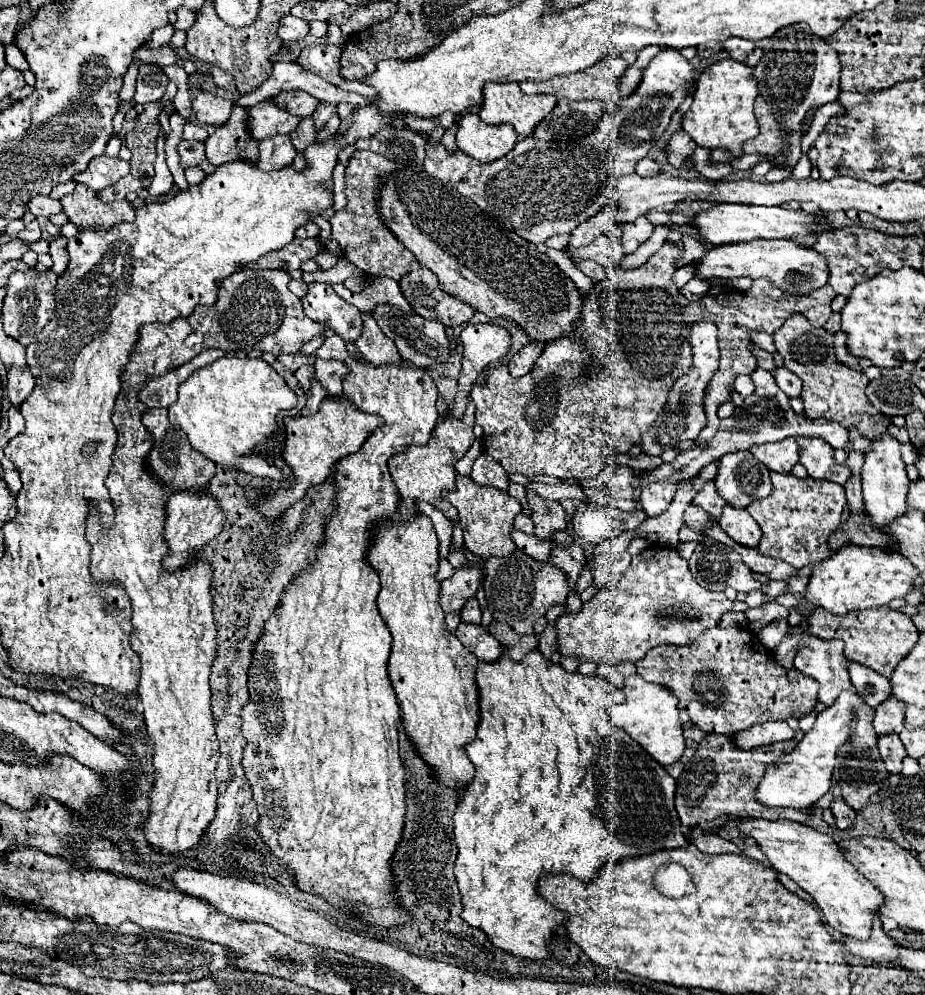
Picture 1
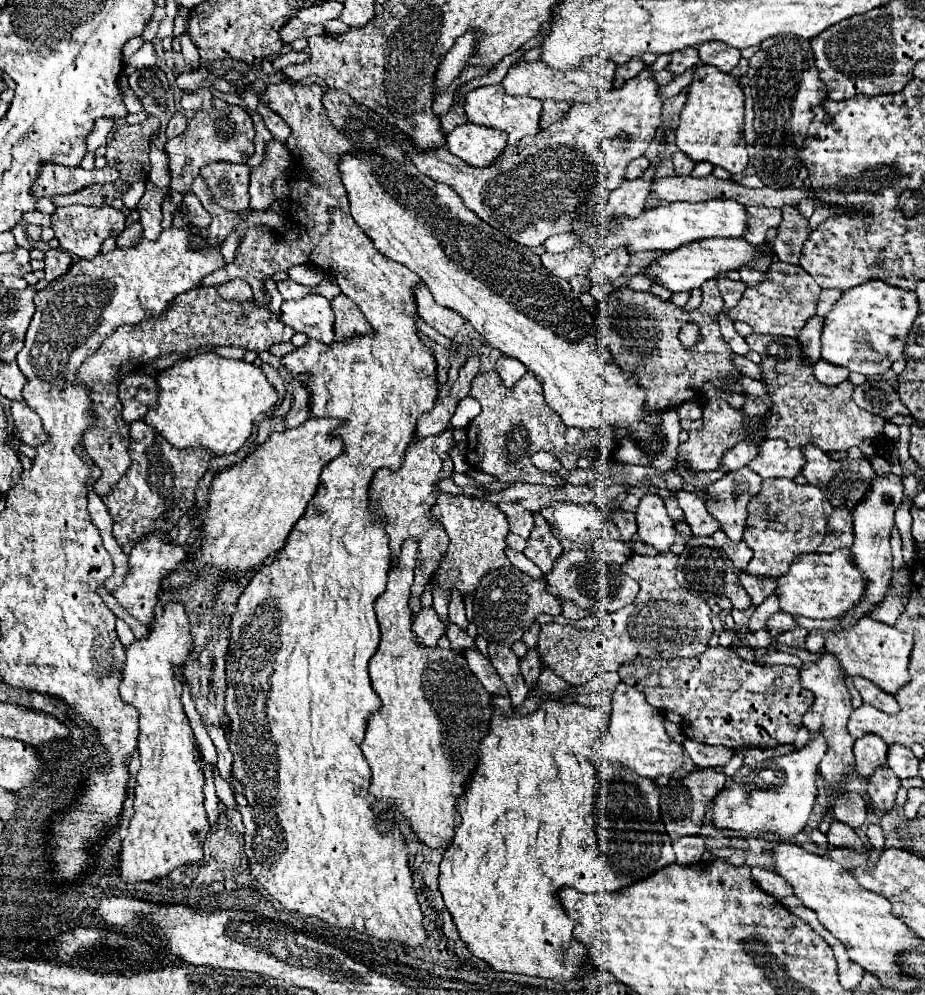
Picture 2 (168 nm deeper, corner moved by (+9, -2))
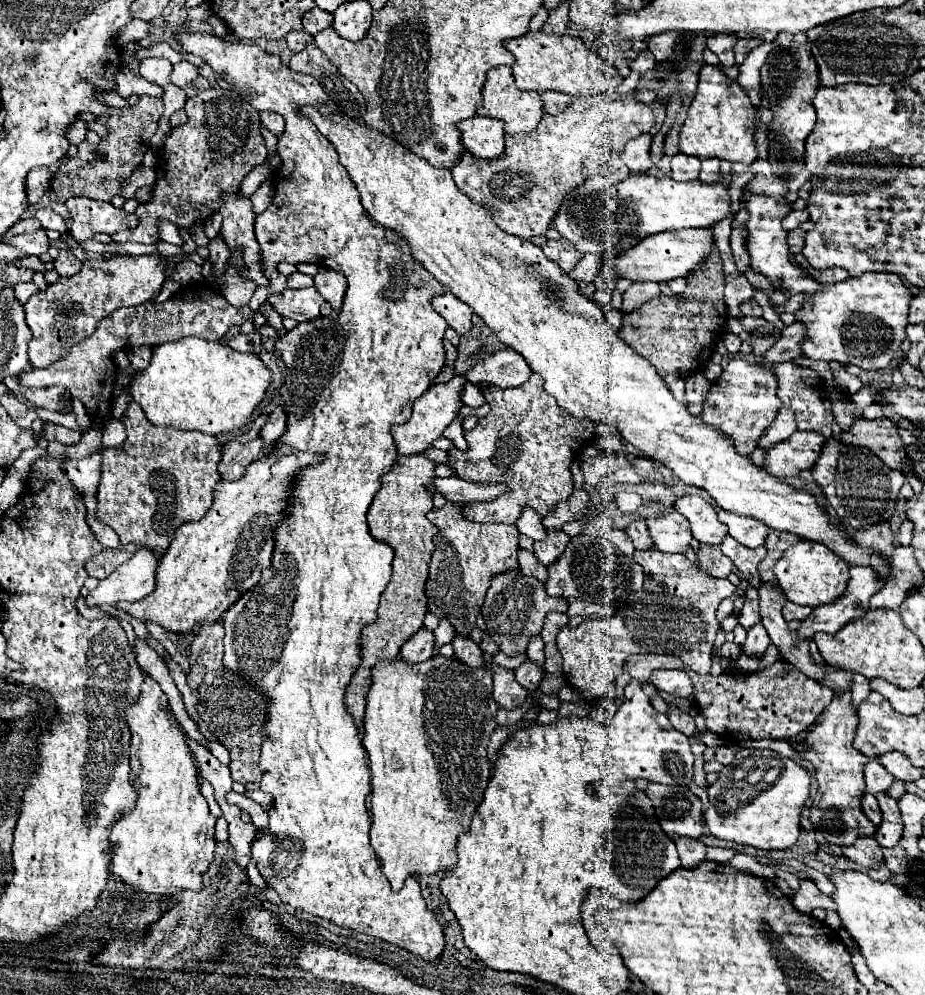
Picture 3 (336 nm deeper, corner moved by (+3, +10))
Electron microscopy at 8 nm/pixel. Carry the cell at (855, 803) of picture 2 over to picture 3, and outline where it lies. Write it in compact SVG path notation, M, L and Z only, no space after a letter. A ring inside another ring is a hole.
M864 796L864 800L862 800L862 808L864 808L864 814L878 826L880 822L882 822L882 812L880 812L880 808L878 808L878 802L876 802L876 798L874 796Z

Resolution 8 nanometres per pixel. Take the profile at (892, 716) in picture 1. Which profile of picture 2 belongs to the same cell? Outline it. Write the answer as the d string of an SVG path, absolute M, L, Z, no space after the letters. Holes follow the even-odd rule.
M864 734L854 744L854 756L856 756L856 774L870 776L874 768L882 766L886 762L886 750L888 744L878 734Z

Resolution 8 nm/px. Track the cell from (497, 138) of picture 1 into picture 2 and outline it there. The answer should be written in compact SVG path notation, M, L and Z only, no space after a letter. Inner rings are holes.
M470 122L456 126L446 136L446 150L462 158L466 164L478 168L492 164L506 148L506 144L508 144L506 132L492 130L486 126L474 126Z

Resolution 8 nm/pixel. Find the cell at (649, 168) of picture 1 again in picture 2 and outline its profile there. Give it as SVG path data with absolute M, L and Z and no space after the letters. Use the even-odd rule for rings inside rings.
M640 156L640 158L632 160L632 162L628 164L628 168L626 168L626 178L628 178L628 180L636 180L636 178L640 178L640 176L646 172L648 166L650 166L650 162L648 162L646 156Z

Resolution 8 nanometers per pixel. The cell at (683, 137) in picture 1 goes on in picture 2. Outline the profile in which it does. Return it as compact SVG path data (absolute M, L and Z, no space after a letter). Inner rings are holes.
M676 150L676 152L674 152L672 162L674 162L676 172L692 172L692 168L694 168L694 162L692 162L682 150Z

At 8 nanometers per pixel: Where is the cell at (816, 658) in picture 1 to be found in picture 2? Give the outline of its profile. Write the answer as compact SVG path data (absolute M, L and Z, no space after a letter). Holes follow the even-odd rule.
M824 652L820 656L820 660L816 660L816 662L810 662L810 660L802 662L802 668L800 668L800 684L814 694L814 702L806 710L802 720L804 720L804 726L810 730L810 736L812 736L812 732L816 732L820 728L824 730L828 750L820 762L820 774L824 776L824 780L830 782L832 788L840 786L840 782L844 780L842 776L852 770L850 764L854 762L854 752L852 752L854 738L846 730L846 722L852 714L852 704L850 704L850 692L846 688L844 678L846 678L846 674L844 674L838 658L834 658L834 654L830 654L830 652Z

